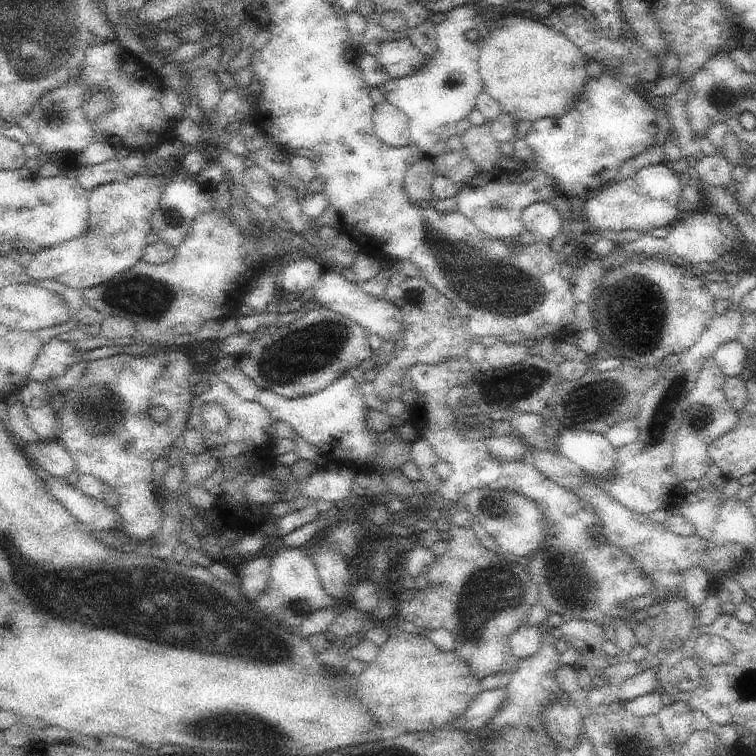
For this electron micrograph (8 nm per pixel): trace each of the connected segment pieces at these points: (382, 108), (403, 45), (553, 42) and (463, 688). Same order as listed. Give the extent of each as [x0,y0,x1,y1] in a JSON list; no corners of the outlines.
[[373,100,411,147],[378,37,425,79],[479,14,590,123],[356,628,483,739]]

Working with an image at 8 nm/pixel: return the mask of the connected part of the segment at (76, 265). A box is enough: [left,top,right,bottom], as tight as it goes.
[25,173,168,290]

